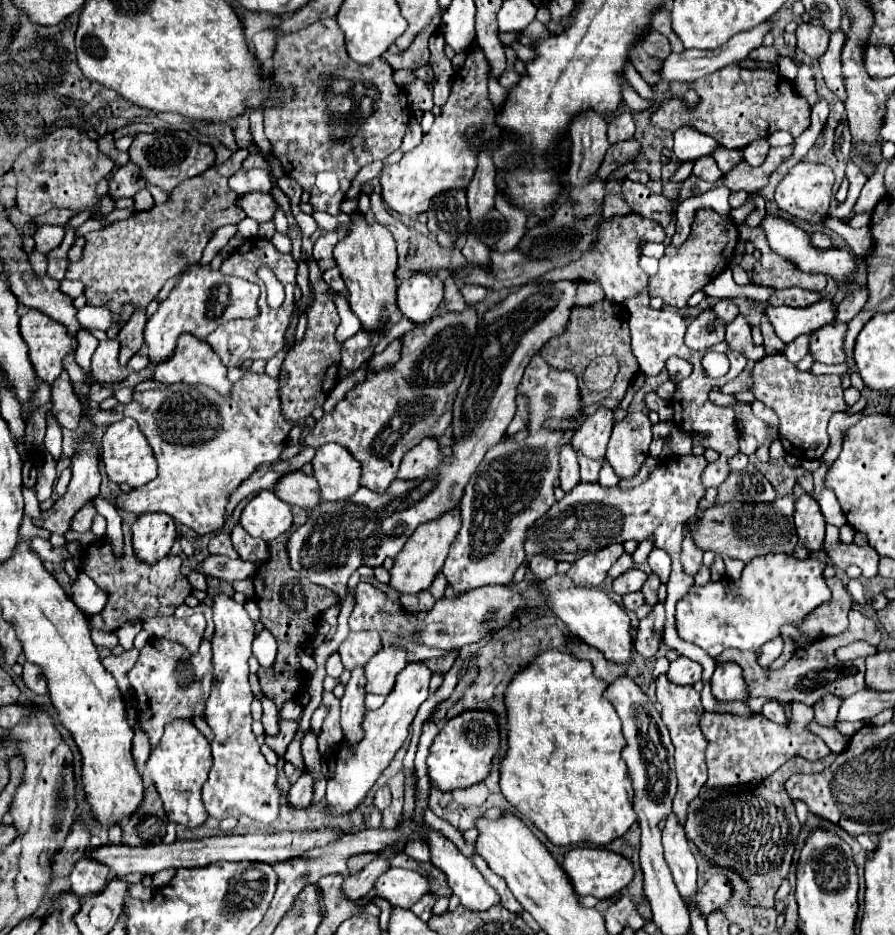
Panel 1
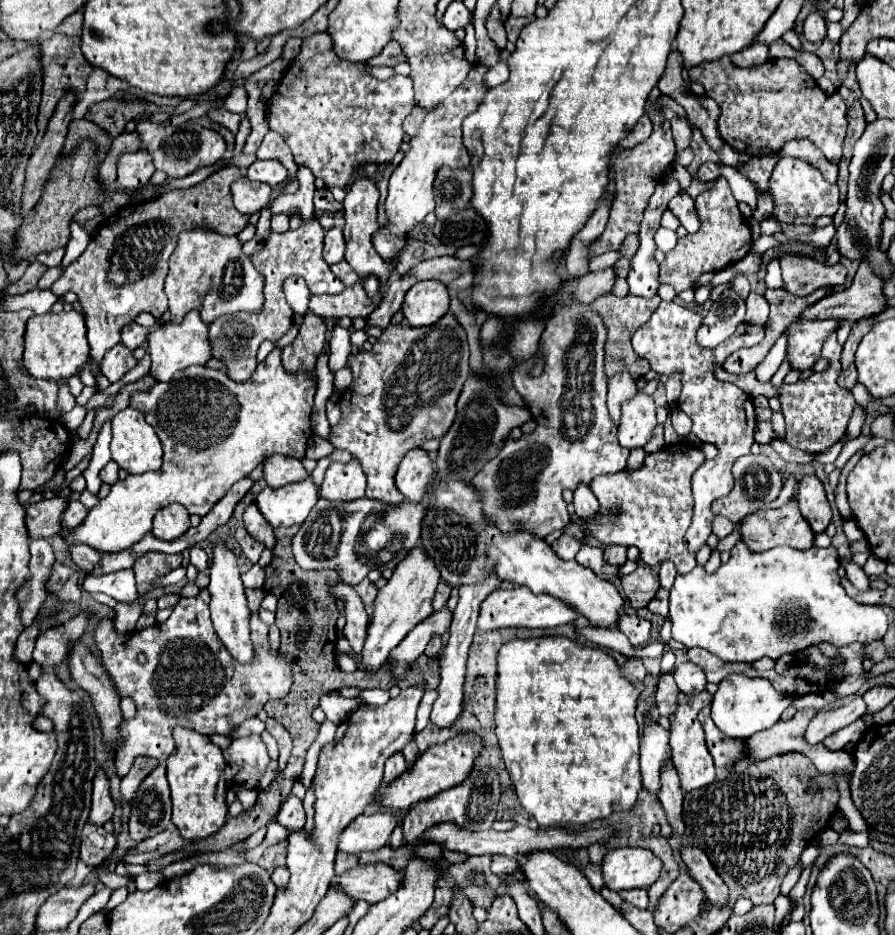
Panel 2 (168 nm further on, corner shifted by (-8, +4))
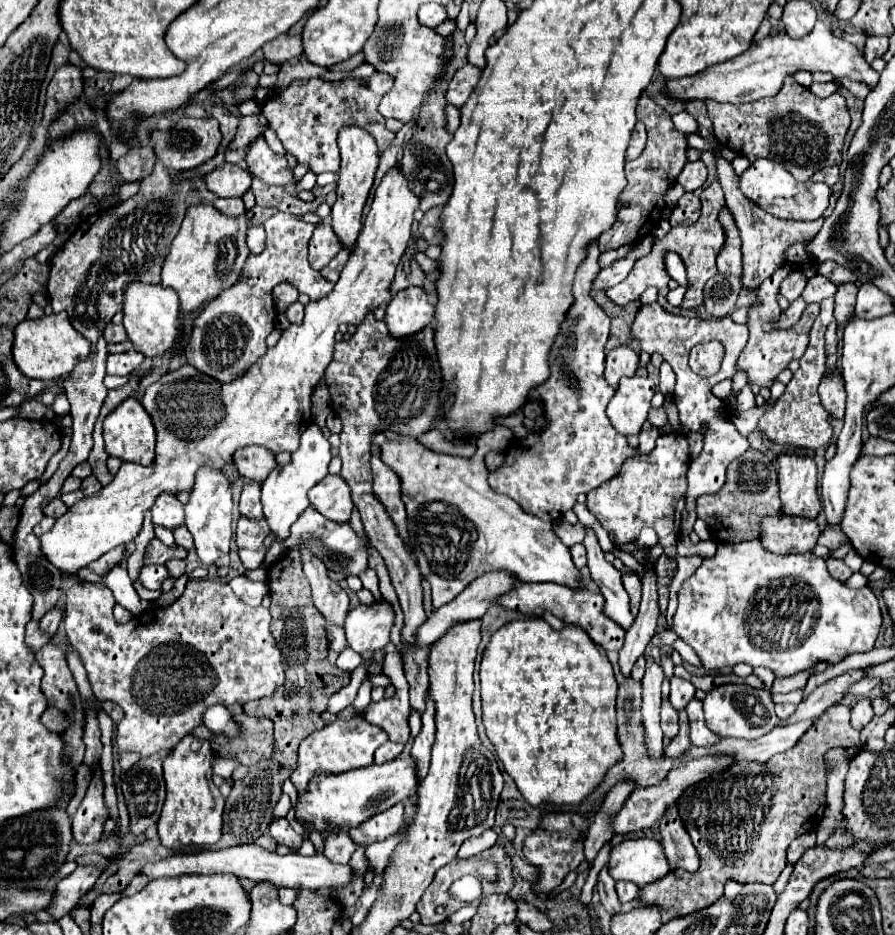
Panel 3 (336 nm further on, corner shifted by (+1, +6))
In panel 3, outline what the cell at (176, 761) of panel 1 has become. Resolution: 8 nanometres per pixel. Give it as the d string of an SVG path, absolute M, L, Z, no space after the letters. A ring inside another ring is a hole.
M185 736L163 760L163 772L167 782L167 800L159 816L159 840L165 848L181 850L185 846L213 846L221 838L223 828L223 804L219 788L211 776L211 748L207 740Z

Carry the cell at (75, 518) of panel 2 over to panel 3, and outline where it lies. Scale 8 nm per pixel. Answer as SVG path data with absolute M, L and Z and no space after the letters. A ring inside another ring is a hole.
M53 498L53 500L43 508L43 512L45 512L45 516L59 518L59 516L63 516L63 514L67 512L67 506L63 504L63 500L61 500L61 498Z

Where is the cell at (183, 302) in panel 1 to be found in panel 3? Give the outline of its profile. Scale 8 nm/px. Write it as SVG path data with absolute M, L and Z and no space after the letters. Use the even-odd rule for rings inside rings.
M193 204L187 208L185 220L171 244L171 252L163 262L161 284L171 286L181 300L185 314L191 314L207 298L231 288L249 256L245 238L249 230L247 214L231 218L211 204Z

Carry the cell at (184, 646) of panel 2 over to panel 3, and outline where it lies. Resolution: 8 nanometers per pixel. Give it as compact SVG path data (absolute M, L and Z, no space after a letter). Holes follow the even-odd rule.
M189 580L185 592L169 606L151 608L151 642L145 642L145 624L141 620L117 624L103 618L103 584L77 582L67 590L65 600L65 632L77 648L97 700L119 704L125 718L117 724L115 740L119 752L133 750L141 756L175 744L195 726L201 724L201 714L213 704L247 704L249 700L271 696L283 686L281 652L269 630L271 614L263 606L247 606L241 602L228 583L220 580Z

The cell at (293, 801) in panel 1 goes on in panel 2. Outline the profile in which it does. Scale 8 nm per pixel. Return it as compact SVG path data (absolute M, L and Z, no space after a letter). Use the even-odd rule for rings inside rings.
M290 794L282 802L276 820L282 826L286 826L288 830L302 830L304 828L304 822L306 822L306 812L304 812L304 806L302 806L302 800L296 798L294 794Z

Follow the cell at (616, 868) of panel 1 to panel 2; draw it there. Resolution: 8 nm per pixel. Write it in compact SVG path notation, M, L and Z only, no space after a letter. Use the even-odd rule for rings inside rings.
M616 848L606 852L602 864L604 884L612 892L650 888L658 876L662 862L646 848Z

